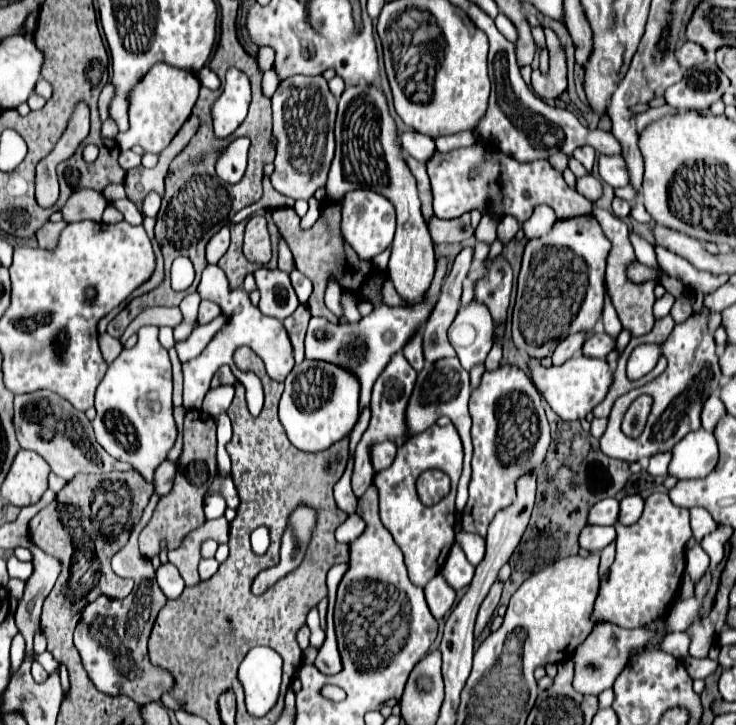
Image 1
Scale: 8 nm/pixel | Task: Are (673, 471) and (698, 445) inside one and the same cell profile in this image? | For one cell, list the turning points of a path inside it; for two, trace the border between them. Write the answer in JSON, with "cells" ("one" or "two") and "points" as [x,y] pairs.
{"cells":"one","points":[[685,458]]}

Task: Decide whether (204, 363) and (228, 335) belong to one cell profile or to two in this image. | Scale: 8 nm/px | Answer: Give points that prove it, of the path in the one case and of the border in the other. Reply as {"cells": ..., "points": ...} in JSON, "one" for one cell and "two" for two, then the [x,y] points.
{"cells":"one","points":[[219,351]]}

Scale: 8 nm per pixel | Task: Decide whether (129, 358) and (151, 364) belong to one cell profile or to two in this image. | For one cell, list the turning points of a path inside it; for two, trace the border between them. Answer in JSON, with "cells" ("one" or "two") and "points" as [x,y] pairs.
{"cells":"one","points":[[142,358]]}

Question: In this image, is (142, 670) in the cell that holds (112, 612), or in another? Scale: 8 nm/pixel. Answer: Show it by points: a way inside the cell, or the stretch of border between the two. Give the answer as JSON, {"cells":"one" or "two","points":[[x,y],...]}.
{"cells":"one","points":[[124,661]]}

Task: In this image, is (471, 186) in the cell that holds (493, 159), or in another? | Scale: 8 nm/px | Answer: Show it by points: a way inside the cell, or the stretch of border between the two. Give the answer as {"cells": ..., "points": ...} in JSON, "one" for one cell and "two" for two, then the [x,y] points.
{"cells":"one","points":[[486,176]]}

